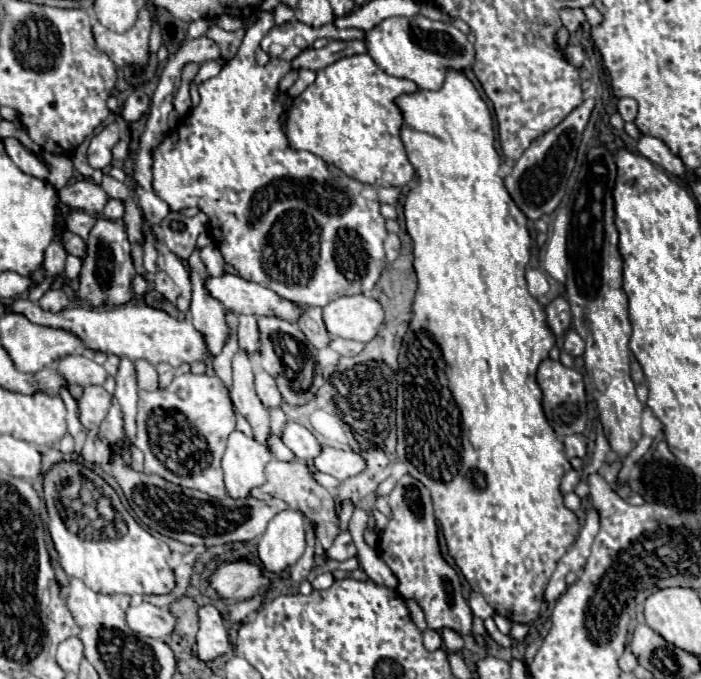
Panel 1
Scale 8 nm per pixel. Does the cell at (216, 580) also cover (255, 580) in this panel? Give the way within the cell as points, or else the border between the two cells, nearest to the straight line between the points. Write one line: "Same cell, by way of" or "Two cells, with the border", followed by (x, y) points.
Same cell, by way of (236, 580)

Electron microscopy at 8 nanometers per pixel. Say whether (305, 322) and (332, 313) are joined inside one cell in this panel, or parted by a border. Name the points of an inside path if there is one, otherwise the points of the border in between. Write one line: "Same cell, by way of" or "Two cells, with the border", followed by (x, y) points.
Two cells, with the border (322, 307), (322, 317), (325, 326), (327, 327), (327, 330), (329, 331), (329, 334), (332, 337)

